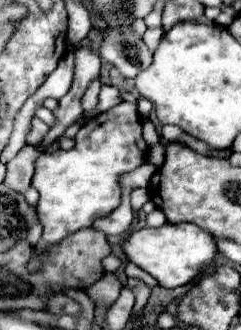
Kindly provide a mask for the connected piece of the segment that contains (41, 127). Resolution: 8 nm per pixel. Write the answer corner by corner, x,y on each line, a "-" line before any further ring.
32,118
32,128
30,128
28,136
26,136
26,142
28,142
28,144
36,144
36,142
40,142
40,140
44,138
46,132
48,132
48,126
46,126
42,120

